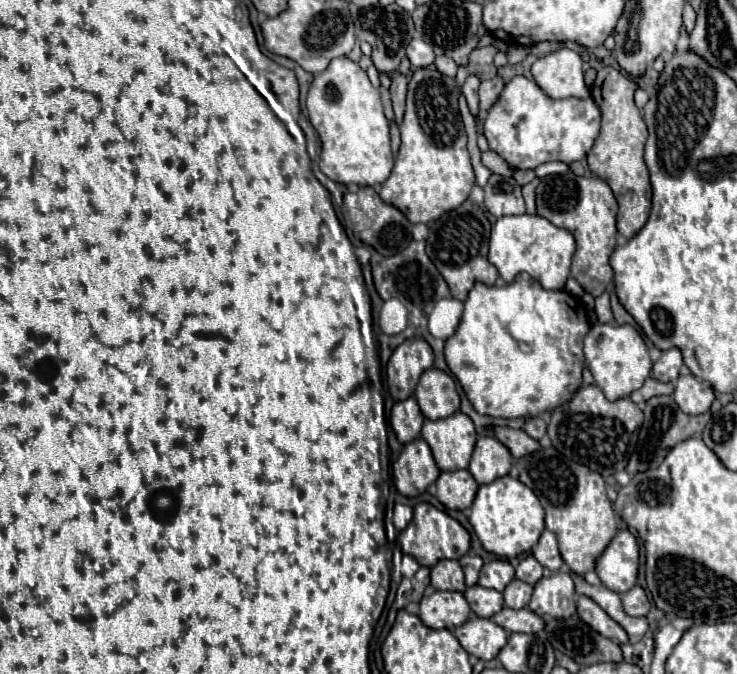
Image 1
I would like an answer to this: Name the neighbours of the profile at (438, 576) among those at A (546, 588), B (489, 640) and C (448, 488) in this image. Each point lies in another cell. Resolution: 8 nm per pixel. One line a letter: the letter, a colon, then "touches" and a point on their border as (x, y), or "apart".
A: apart
B: apart
C: apart

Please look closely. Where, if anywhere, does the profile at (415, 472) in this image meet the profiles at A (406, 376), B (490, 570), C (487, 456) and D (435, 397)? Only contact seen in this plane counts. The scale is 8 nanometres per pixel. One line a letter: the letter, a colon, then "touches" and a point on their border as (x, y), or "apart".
A: apart
B: apart
C: apart
D: apart

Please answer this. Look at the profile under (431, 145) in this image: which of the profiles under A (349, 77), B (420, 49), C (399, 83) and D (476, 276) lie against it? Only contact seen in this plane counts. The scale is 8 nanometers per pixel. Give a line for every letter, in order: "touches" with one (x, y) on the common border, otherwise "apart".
A: touches (389, 175)
B: touches (423, 67)
C: touches (405, 101)
D: touches (448, 212)

